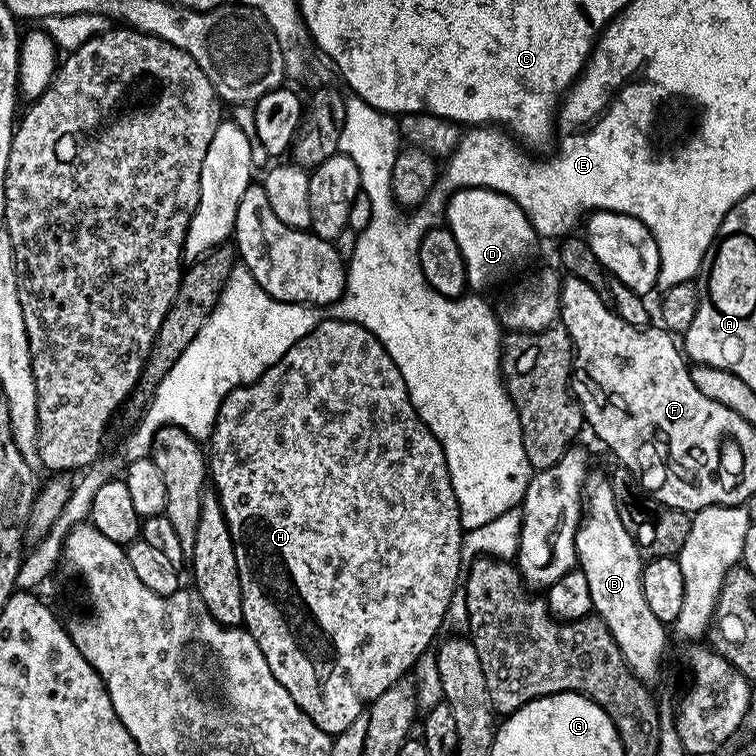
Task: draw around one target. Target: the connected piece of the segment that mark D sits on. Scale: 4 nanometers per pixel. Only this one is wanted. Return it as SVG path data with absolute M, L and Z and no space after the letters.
M462 188L447 197L446 216L447 212L446 227L454 234L458 250L462 250L469 289L492 288L503 280L511 281L529 267L538 237L518 202L494 190Z

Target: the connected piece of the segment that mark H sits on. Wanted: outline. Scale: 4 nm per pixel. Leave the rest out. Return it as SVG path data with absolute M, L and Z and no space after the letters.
M335 318L321 319L320 325L310 334L306 334L306 338L302 338L293 348L287 349L283 358L274 367L265 370L251 384L245 384L234 389L220 403L220 412L216 416L216 425L212 428L210 437L211 444L210 480L213 485L216 483L214 491L220 498L220 505L224 507L224 517L228 523L228 532L232 536L232 545L236 555L236 569L240 575L240 589L242 590L243 627L254 638L254 642L258 642L258 650L262 650L262 658L266 658L266 666L270 666L274 678L278 678L278 682L282 682L282 686L286 686L290 698L294 698L294 702L311 718L314 726L318 726L329 734L345 732L354 722L354 718L358 718L358 714L362 714L365 708L375 702L387 688L394 686L394 682L405 679L415 669L416 665L424 659L426 653L433 647L434 641L432 642L432 639L439 634L440 627L444 624L444 615L449 615L453 596L457 595L458 581L462 576L460 507L452 489L452 479L448 473L448 463L444 457L442 446L436 441L435 434L426 427L424 421L416 413L412 399L408 396L406 382L402 378L398 366L390 358L390 354L386 354L382 342L378 342L378 338L374 338L374 334L370 334L370 330L366 330L349 320L338 320Z

